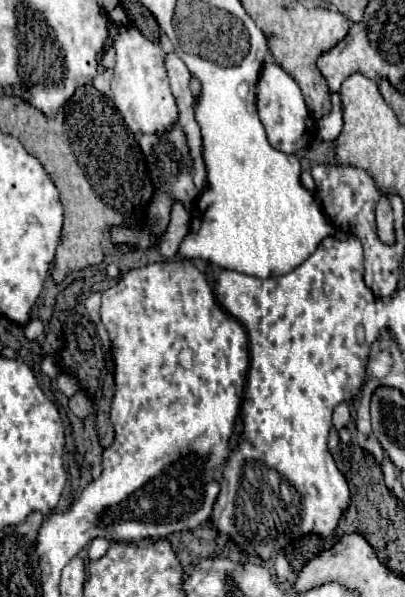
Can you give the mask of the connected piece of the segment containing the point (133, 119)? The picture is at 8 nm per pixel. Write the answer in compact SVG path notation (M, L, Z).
M137 28L114 38L116 68L111 83L113 102L122 114L126 126L138 134L158 134L170 130L178 122L178 106L172 96L164 65L165 51L158 42L148 40Z

